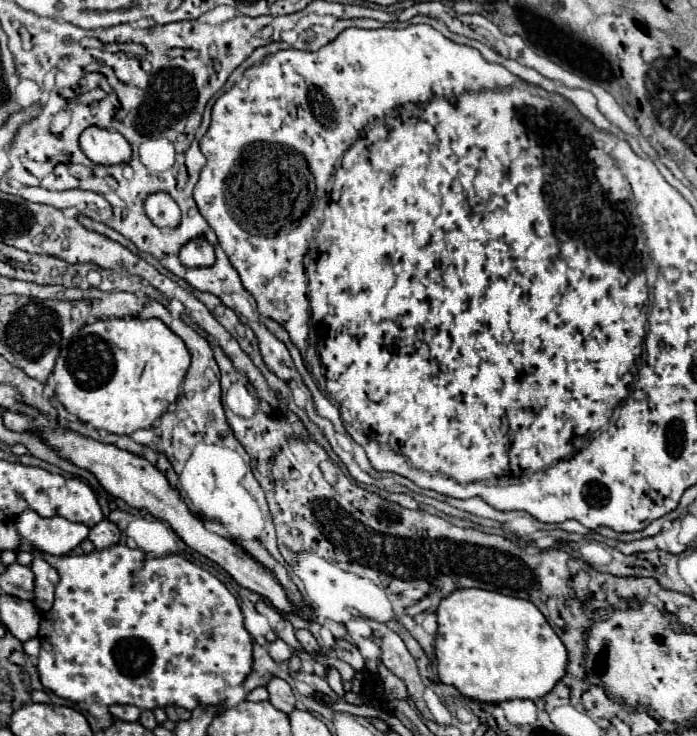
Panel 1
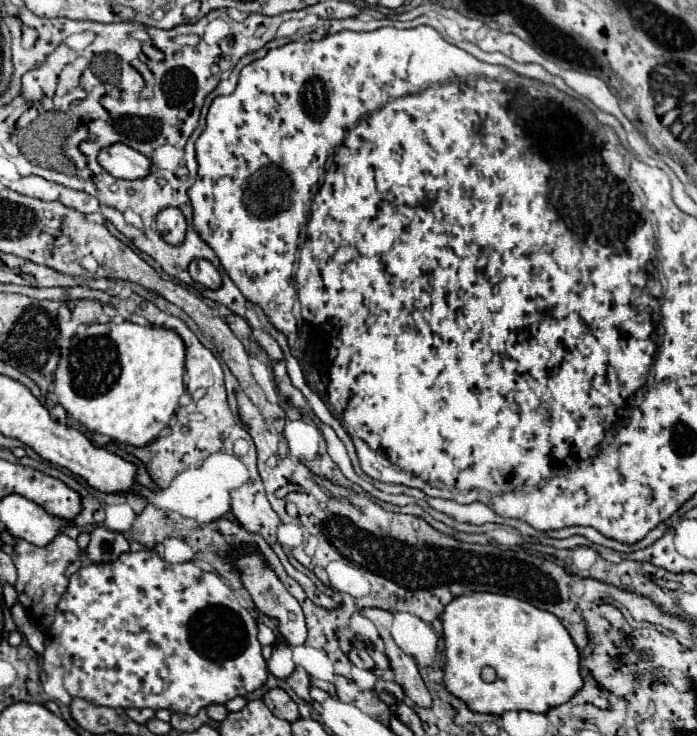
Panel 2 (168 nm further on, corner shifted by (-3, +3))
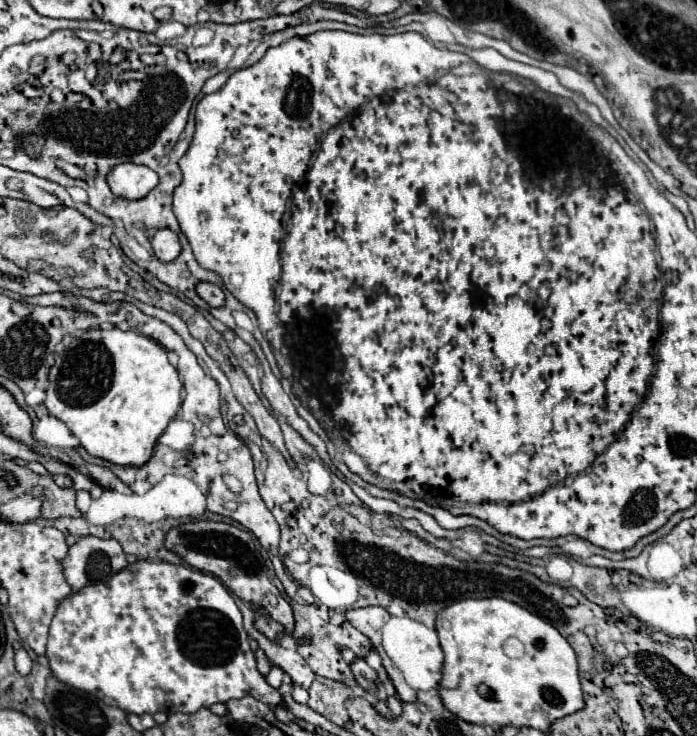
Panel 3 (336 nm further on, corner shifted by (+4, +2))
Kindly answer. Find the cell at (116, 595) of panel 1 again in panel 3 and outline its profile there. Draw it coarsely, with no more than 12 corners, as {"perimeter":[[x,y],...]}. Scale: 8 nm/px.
{"perimeter":[[136,562],[66,598],[52,674],[134,714],[254,696],[210,574]]}

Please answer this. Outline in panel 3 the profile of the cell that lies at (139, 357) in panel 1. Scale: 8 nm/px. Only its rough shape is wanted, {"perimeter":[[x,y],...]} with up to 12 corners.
{"perimeter":[[84,330],[44,404],[90,456],[144,466],[182,402],[164,348]]}

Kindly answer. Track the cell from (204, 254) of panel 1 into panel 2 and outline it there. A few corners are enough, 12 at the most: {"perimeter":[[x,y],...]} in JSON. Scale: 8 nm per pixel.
{"perimeter":[[207,259],[191,261],[189,273],[197,283],[217,289],[221,275]]}

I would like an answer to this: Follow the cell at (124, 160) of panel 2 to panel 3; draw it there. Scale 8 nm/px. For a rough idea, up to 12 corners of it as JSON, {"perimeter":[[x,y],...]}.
{"perimeter":[[120,164],[108,174],[110,190],[140,200],[158,186],[148,166]]}

